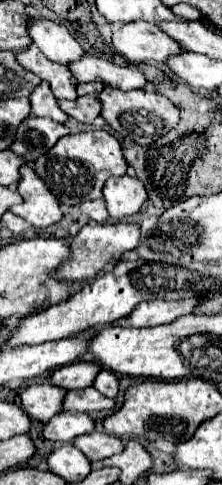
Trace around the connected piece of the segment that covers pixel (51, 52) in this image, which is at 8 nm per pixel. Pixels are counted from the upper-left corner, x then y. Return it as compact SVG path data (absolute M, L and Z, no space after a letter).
M32 17L28 25L28 33L32 41L38 45L38 49L54 63L70 65L76 59L84 55L84 49L78 45L78 41L68 33L64 25L58 25L54 21Z

